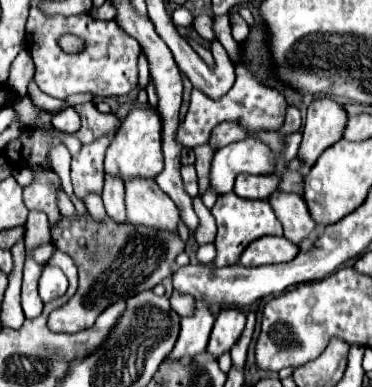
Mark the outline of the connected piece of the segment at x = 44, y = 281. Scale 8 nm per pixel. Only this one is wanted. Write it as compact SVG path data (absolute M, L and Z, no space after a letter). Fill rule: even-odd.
M43 264L43 272L39 278L39 296L43 302L51 302L59 296L63 296L67 290L67 276L61 272L61 268Z

